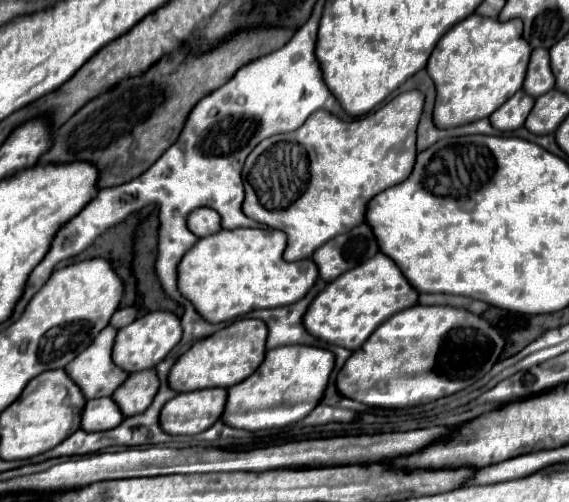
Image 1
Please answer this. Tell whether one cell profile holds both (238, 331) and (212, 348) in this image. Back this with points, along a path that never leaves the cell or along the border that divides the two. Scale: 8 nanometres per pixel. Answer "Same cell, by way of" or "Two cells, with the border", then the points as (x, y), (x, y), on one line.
Same cell, by way of (224, 339)

